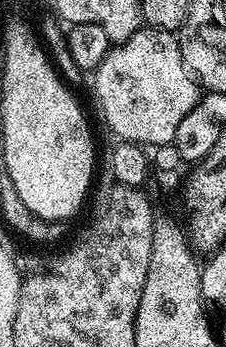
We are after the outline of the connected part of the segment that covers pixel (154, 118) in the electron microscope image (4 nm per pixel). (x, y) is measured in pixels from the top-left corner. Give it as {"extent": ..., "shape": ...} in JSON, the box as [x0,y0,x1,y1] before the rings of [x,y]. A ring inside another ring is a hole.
{"extent":[94,26,202,146],"shape":[[[142,26],[129,40],[113,47],[107,58],[100,63],[94,73],[96,79],[96,100],[100,103],[100,112],[108,123],[110,131],[117,141],[128,141],[139,146],[170,144],[178,126],[186,114],[200,99],[202,92],[187,66],[184,65],[180,41],[171,32]]]}

